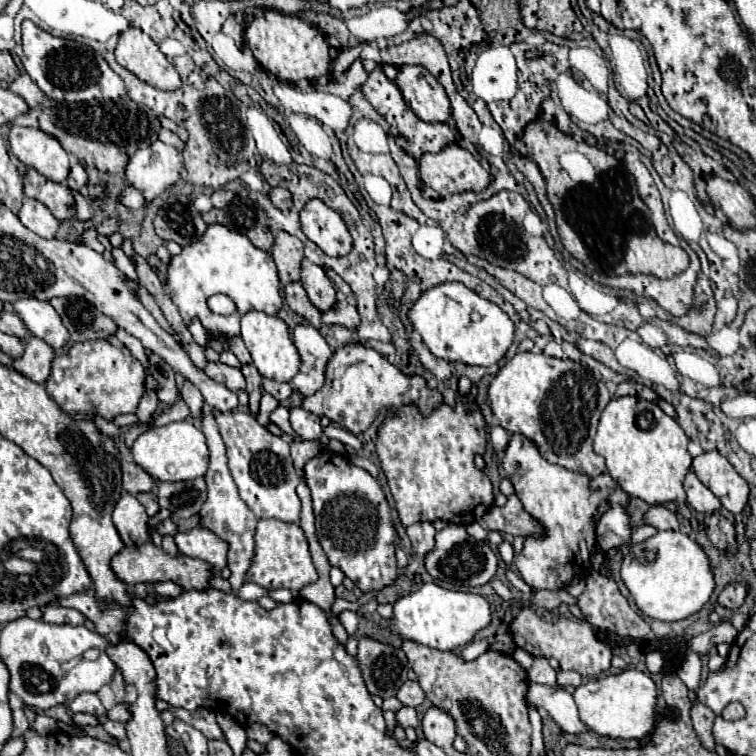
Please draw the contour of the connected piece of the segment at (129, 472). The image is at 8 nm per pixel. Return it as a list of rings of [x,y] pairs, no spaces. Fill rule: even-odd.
[[[122,460],[122,488],[130,494],[150,492],[156,486],[156,480],[146,474],[138,464]]]

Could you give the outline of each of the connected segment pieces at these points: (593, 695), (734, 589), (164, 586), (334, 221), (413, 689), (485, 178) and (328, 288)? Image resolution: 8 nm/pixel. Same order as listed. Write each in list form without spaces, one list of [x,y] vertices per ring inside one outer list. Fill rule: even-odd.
[[[624,670],[620,674],[604,676],[602,680],[588,680],[586,684],[578,686],[574,692],[574,700],[580,710],[580,720],[596,732],[598,736],[608,738],[646,738],[654,728],[656,716],[656,684],[646,672],[638,670]]]
[[[734,582],[734,584],[728,584],[728,586],[720,592],[718,602],[720,602],[722,606],[726,606],[726,608],[736,610],[736,608],[740,608],[740,606],[742,606],[744,598],[746,598],[746,584]]]
[[[162,582],[162,584],[156,584],[154,590],[156,590],[156,594],[160,594],[162,598],[176,598],[178,594],[182,594],[180,586],[176,586],[174,582]]]
[[[310,200],[300,212],[304,234],[328,256],[346,256],[352,250],[352,236],[344,220],[320,200]]]
[[[408,680],[408,682],[404,682],[404,684],[402,684],[402,688],[398,690],[396,698],[398,698],[404,706],[414,706],[414,708],[416,708],[416,706],[420,706],[420,704],[424,702],[426,694],[424,694],[424,690],[420,688],[420,684],[418,684],[418,682]]]
[[[450,144],[436,154],[420,158],[420,178],[440,196],[456,192],[482,192],[490,184],[490,173],[470,154],[470,150]]]
[[[302,260],[302,286],[310,298],[310,302],[320,310],[326,312],[336,302],[336,288],[332,280],[326,276],[324,268],[318,264]]]

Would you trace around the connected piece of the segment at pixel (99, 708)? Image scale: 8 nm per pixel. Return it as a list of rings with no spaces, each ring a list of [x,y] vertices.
[[[86,692],[86,694],[80,694],[76,700],[70,702],[70,712],[76,714],[76,712],[88,712],[96,718],[104,716],[106,714],[106,708],[102,706],[102,702],[98,700],[98,696],[94,692]]]

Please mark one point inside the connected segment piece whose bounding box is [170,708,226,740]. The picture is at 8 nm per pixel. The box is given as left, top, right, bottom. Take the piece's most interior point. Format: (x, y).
(204, 720)

